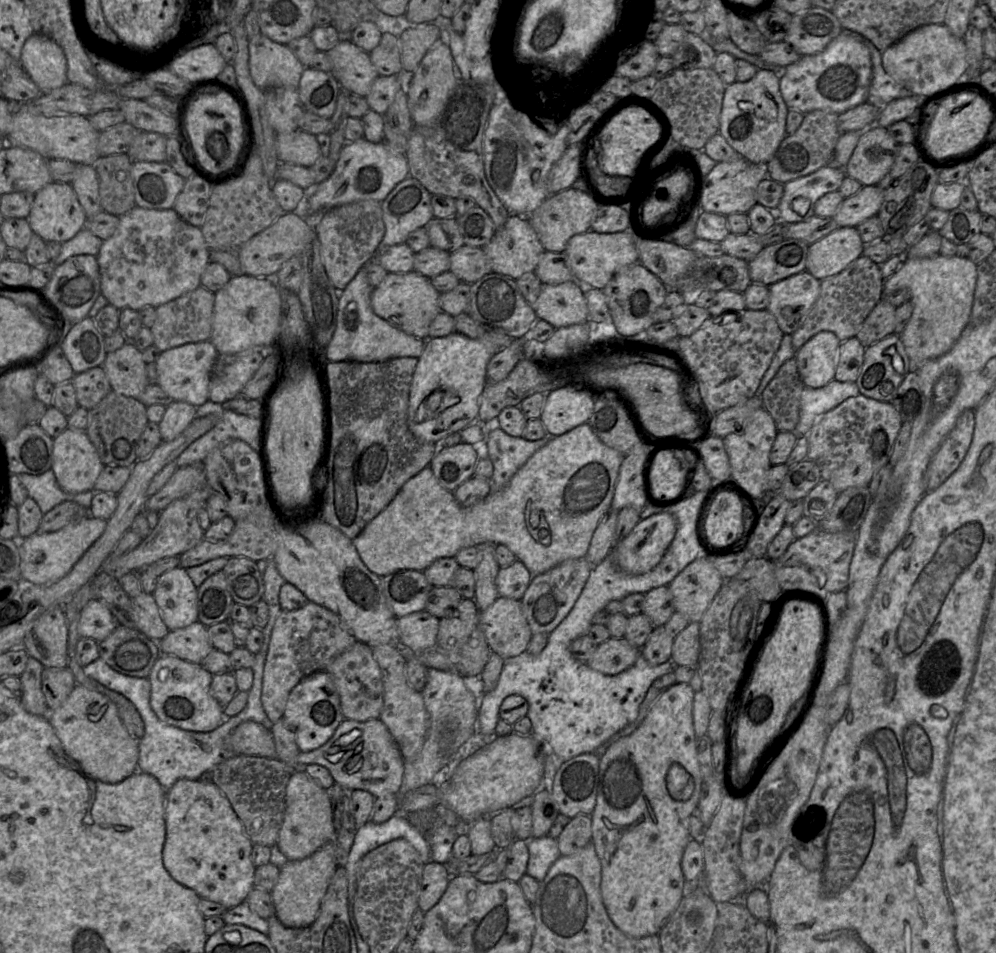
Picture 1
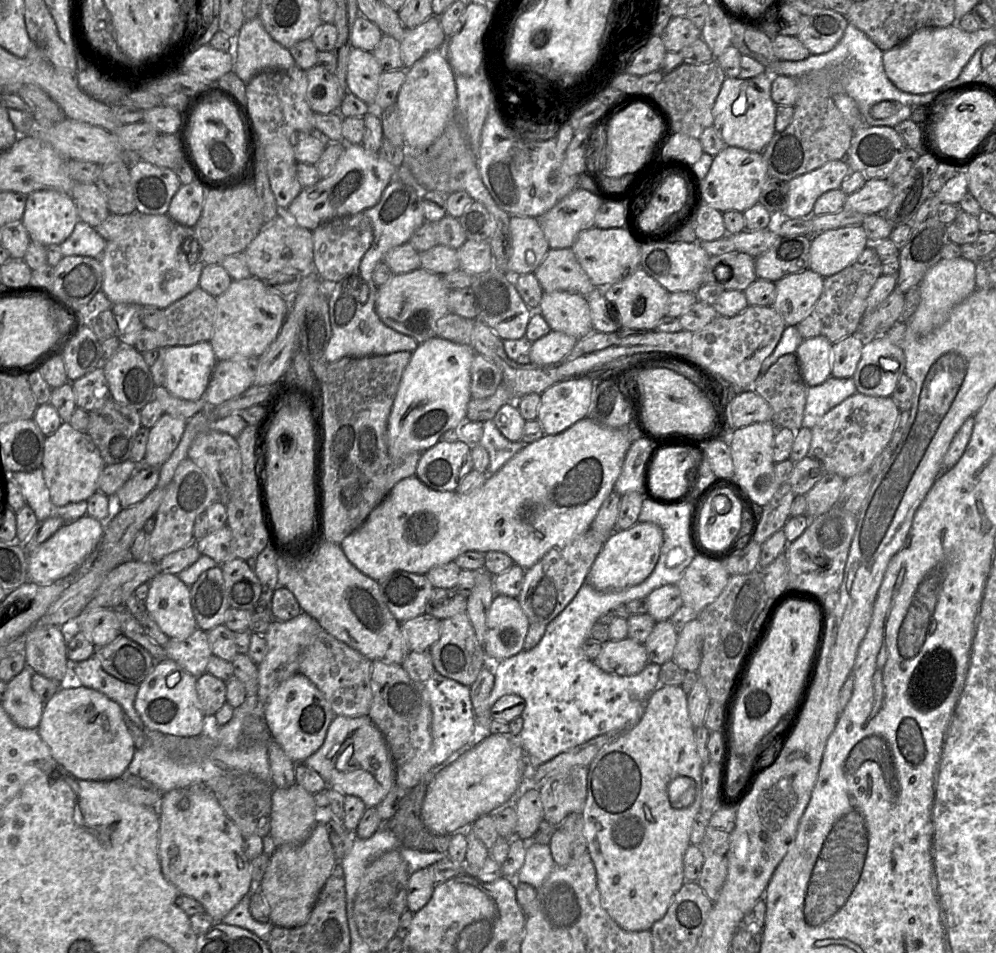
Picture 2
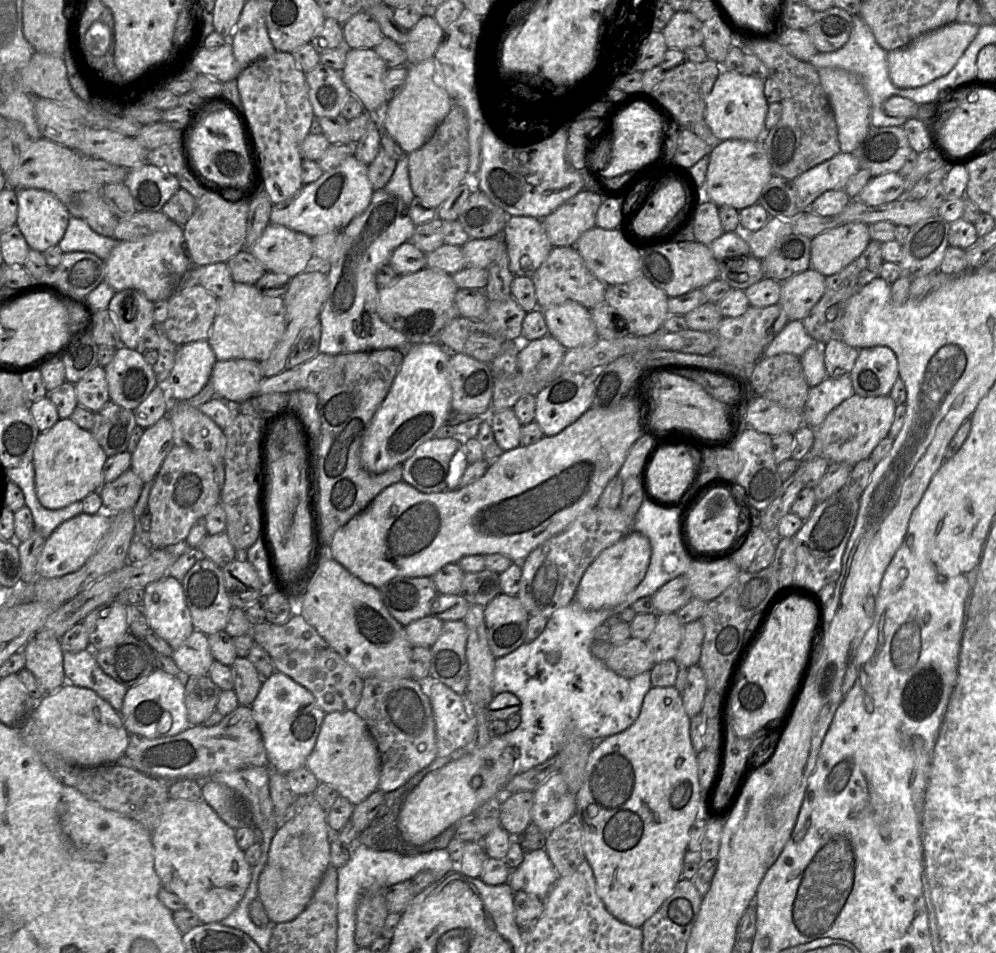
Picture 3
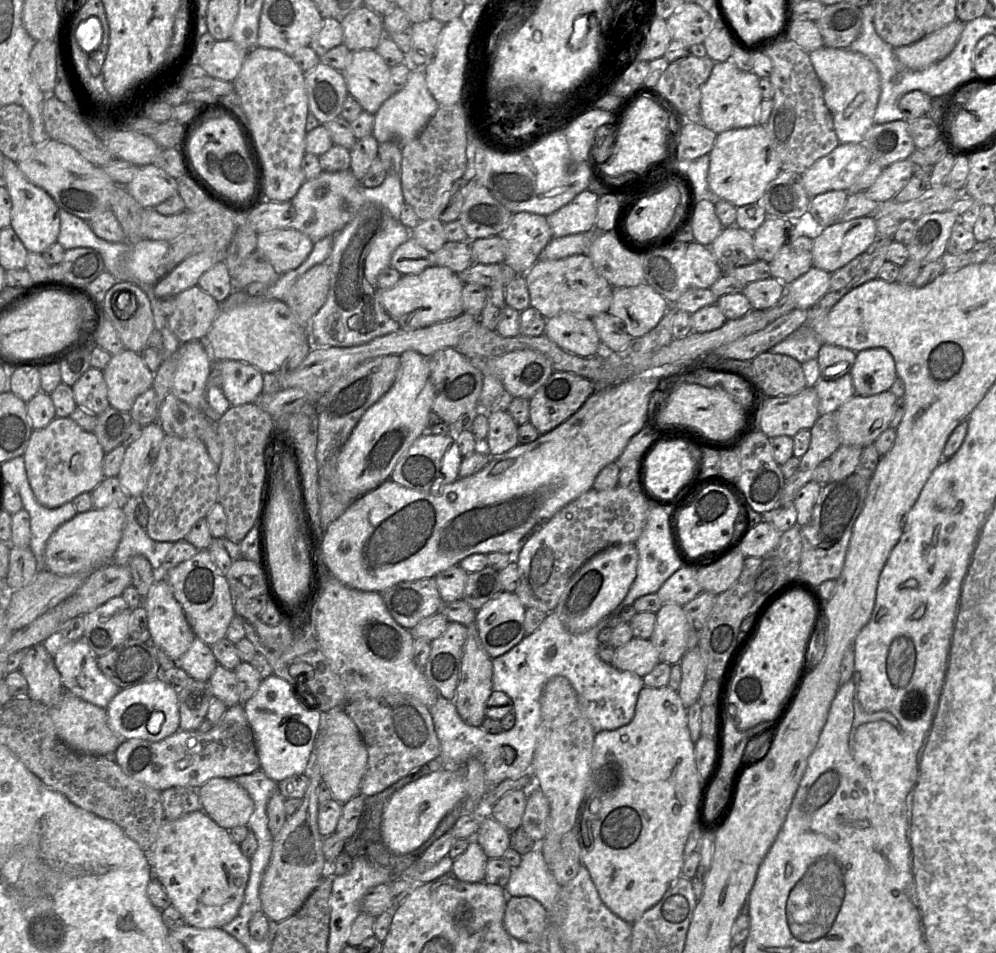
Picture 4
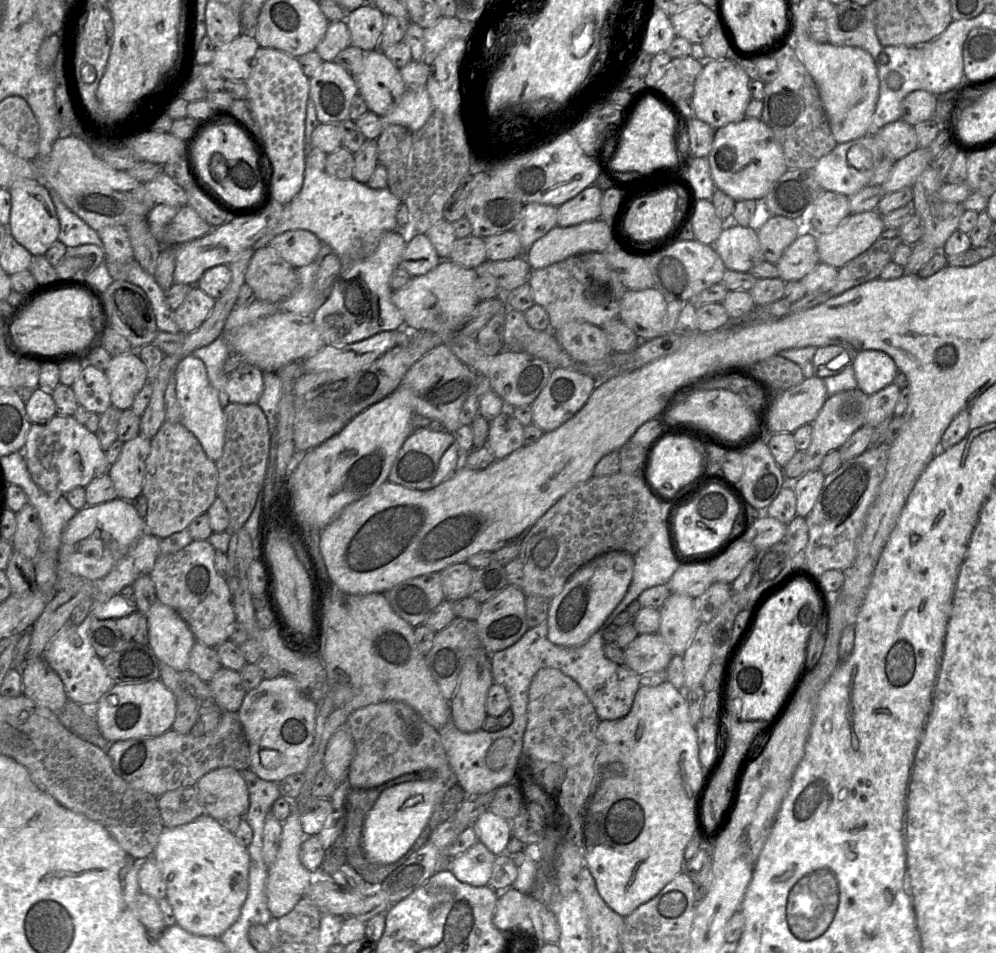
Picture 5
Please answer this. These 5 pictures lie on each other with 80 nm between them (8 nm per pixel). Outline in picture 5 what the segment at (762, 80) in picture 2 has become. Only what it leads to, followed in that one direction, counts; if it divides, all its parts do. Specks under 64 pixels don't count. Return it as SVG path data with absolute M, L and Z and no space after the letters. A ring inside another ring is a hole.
M726 57L719 60L706 60L696 78L692 102L696 117L714 129L732 122L739 122L745 118L745 111L750 102L750 78L739 66L736 59Z

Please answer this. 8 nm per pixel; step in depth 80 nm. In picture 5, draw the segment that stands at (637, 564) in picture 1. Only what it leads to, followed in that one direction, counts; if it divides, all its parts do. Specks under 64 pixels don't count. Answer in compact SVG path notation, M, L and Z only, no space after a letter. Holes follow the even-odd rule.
M612 551L579 568L563 590L550 599L547 617L548 639L559 646L574 647L586 642L602 628L606 619L624 598L634 571L634 555Z

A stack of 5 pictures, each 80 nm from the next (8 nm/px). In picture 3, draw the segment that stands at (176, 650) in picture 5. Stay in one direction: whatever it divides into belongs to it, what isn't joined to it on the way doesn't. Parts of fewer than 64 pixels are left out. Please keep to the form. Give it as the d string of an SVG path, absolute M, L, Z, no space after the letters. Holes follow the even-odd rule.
M171 576L150 583L145 588L143 606L149 628L172 649L180 647L195 630L182 584Z

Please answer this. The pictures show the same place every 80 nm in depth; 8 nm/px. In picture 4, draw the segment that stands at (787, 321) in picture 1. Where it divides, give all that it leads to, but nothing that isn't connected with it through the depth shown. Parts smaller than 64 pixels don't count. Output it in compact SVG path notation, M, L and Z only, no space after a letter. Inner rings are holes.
M813 266L805 274L786 285L786 293L792 298L795 308L808 310L828 291L830 278L831 273Z

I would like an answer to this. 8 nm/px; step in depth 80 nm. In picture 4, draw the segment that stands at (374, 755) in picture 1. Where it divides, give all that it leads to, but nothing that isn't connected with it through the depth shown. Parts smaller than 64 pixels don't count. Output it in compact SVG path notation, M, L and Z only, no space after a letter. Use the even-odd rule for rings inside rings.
M344 708L321 712L313 754L319 765L322 780L330 786L334 800L346 803L360 793L360 784L368 763L368 752L358 727Z

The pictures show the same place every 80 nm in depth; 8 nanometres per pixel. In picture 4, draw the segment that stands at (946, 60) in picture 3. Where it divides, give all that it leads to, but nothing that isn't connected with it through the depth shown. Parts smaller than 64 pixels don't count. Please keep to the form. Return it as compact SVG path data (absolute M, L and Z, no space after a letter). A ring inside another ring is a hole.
M955 20L913 44L895 48L897 61L907 69L922 70L946 58L955 48L964 25Z

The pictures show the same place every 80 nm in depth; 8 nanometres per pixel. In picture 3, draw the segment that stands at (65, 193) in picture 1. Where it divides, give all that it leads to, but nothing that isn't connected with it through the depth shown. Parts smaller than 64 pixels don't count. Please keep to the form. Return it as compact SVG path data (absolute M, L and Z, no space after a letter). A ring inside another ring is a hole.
M34 188L17 189L19 227L30 249L45 252L59 244L70 214L52 193Z

